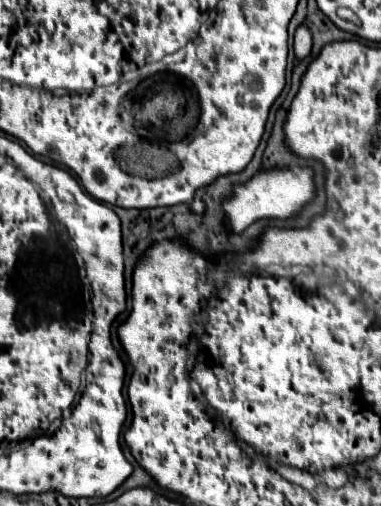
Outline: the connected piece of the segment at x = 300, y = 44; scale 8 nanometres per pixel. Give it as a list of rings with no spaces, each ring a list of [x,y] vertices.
[[[299,26],[297,34],[295,34],[295,56],[301,60],[301,58],[307,58],[309,52],[311,52],[311,34],[305,26]]]

